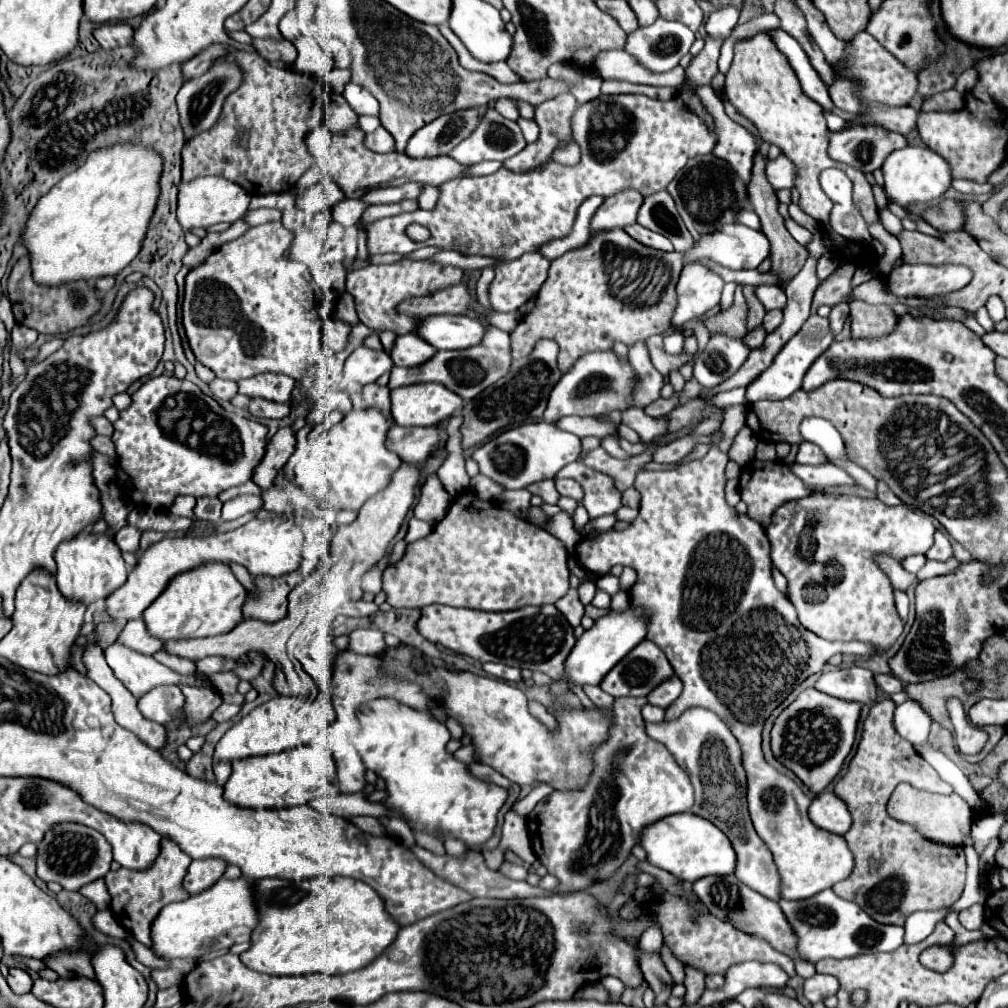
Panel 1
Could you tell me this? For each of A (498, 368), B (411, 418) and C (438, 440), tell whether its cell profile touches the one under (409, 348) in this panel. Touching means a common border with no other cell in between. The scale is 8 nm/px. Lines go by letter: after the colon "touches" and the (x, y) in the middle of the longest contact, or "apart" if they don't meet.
A: touches (416, 365)
B: apart
C: apart

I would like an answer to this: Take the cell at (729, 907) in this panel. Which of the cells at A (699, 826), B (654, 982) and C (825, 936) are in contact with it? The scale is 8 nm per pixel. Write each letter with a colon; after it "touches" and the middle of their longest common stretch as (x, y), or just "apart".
A: touches (712, 875)
B: apart
C: touches (794, 934)

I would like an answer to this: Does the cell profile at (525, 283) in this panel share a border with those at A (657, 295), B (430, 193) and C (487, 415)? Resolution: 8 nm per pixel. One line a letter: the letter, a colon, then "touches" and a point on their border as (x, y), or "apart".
A: touches (545, 280)
B: apart
C: apart

